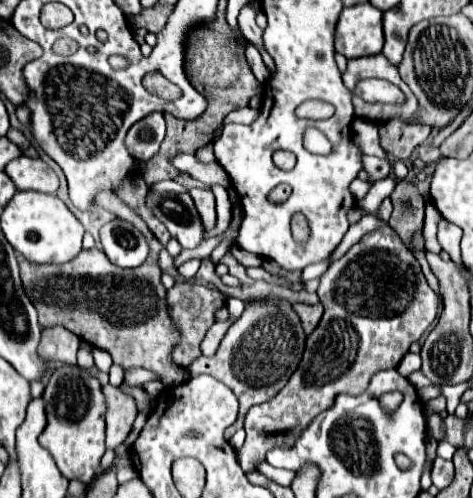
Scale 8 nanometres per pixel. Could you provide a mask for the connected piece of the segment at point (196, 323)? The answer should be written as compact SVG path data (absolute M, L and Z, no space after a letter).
M177 282L169 292L167 292L167 306L169 306L169 312L171 312L171 318L177 322L177 326L181 328L181 342L175 346L175 352L173 352L173 360L177 366L183 366L187 368L199 354L199 344L201 340L205 338L205 332L209 330L209 326L213 326L215 318L215 310L225 306L227 302L227 296L215 288L207 288L203 284L193 284L193 282Z

